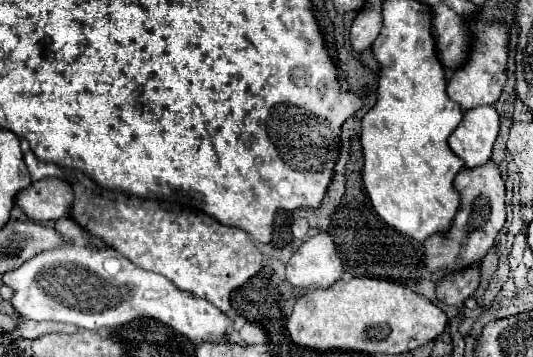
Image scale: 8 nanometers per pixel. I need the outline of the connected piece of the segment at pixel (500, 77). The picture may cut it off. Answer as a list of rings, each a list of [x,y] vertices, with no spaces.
[[[472,18],[468,26],[478,30],[480,42],[472,50],[470,58],[462,68],[458,68],[448,80],[448,96],[462,106],[462,110],[472,110],[478,106],[490,106],[498,100],[506,82],[506,58],[508,58],[508,32],[500,24],[484,26],[480,18]]]

